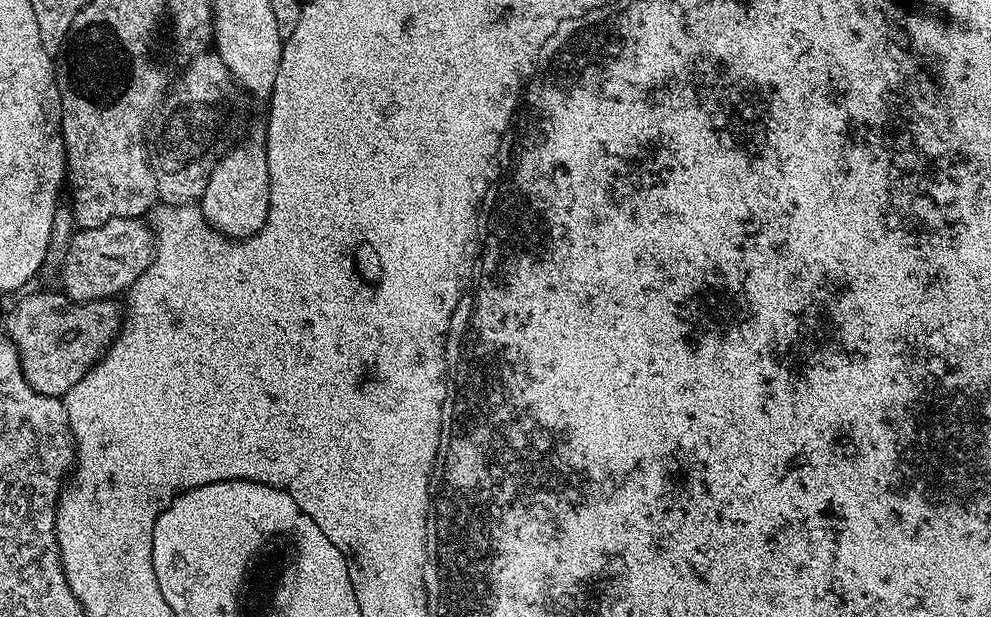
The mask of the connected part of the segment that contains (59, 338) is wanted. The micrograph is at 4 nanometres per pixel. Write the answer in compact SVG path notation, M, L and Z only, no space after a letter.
M63 291L21 295L8 316L7 339L20 353L20 369L38 394L63 398L107 352L122 327L122 308L115 299L74 301Z

